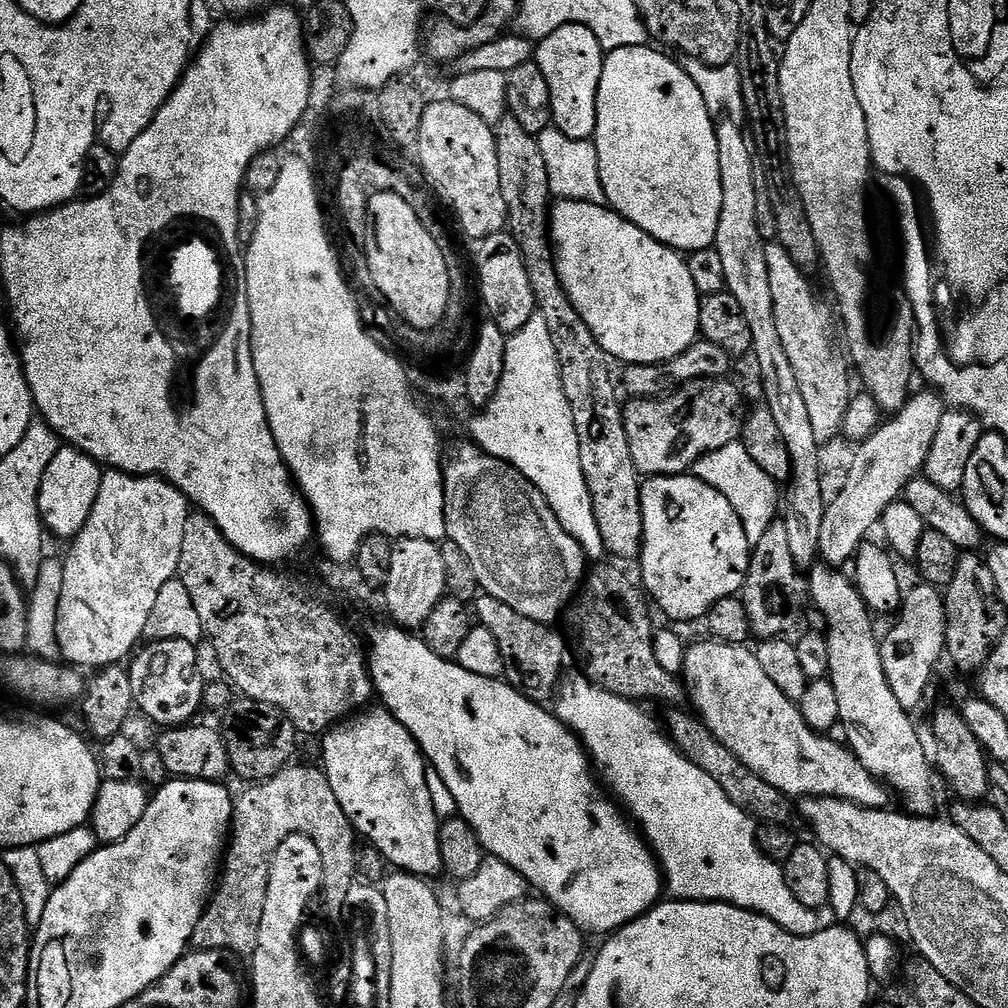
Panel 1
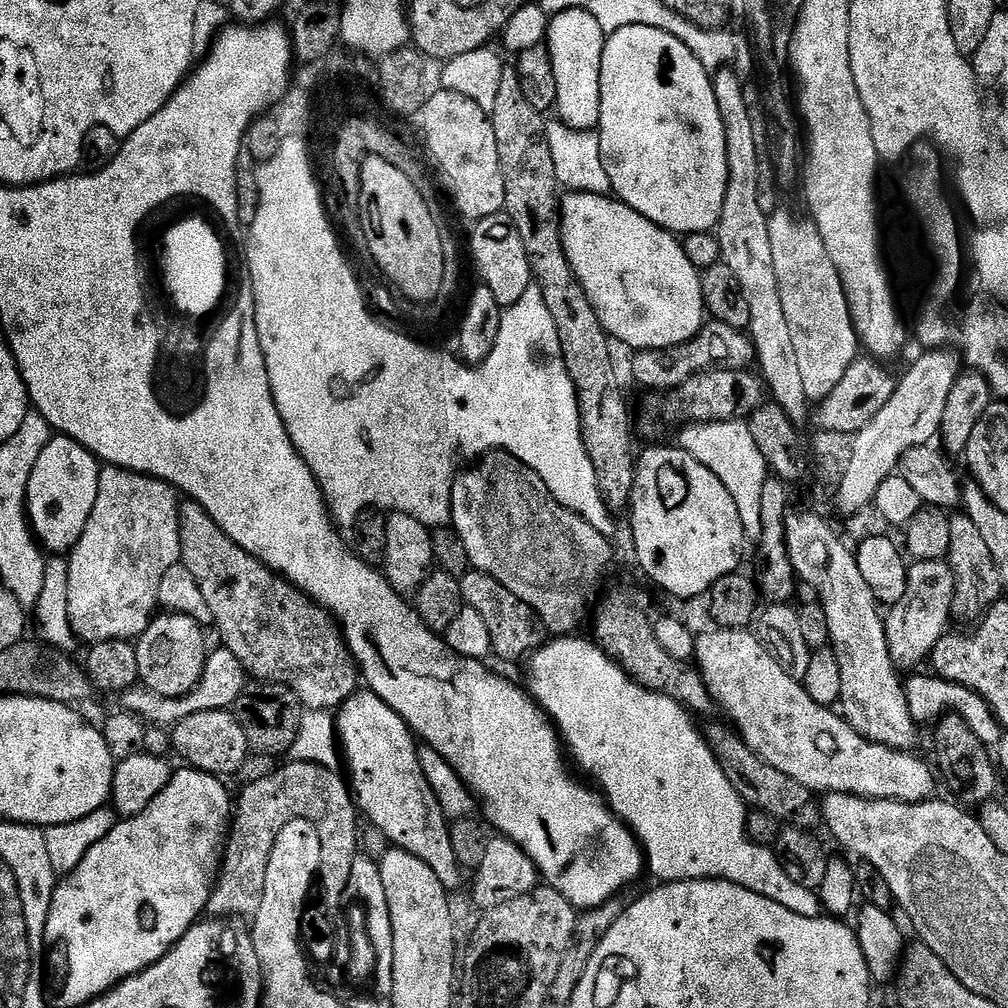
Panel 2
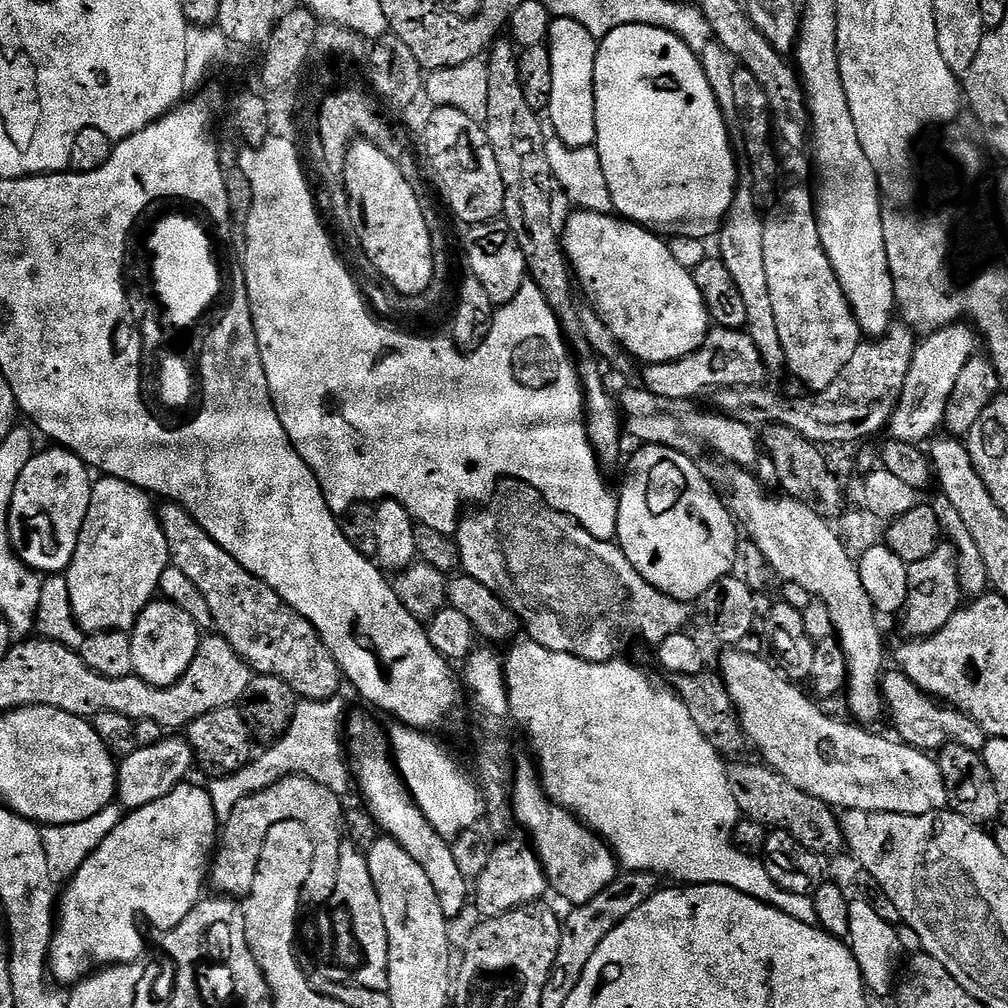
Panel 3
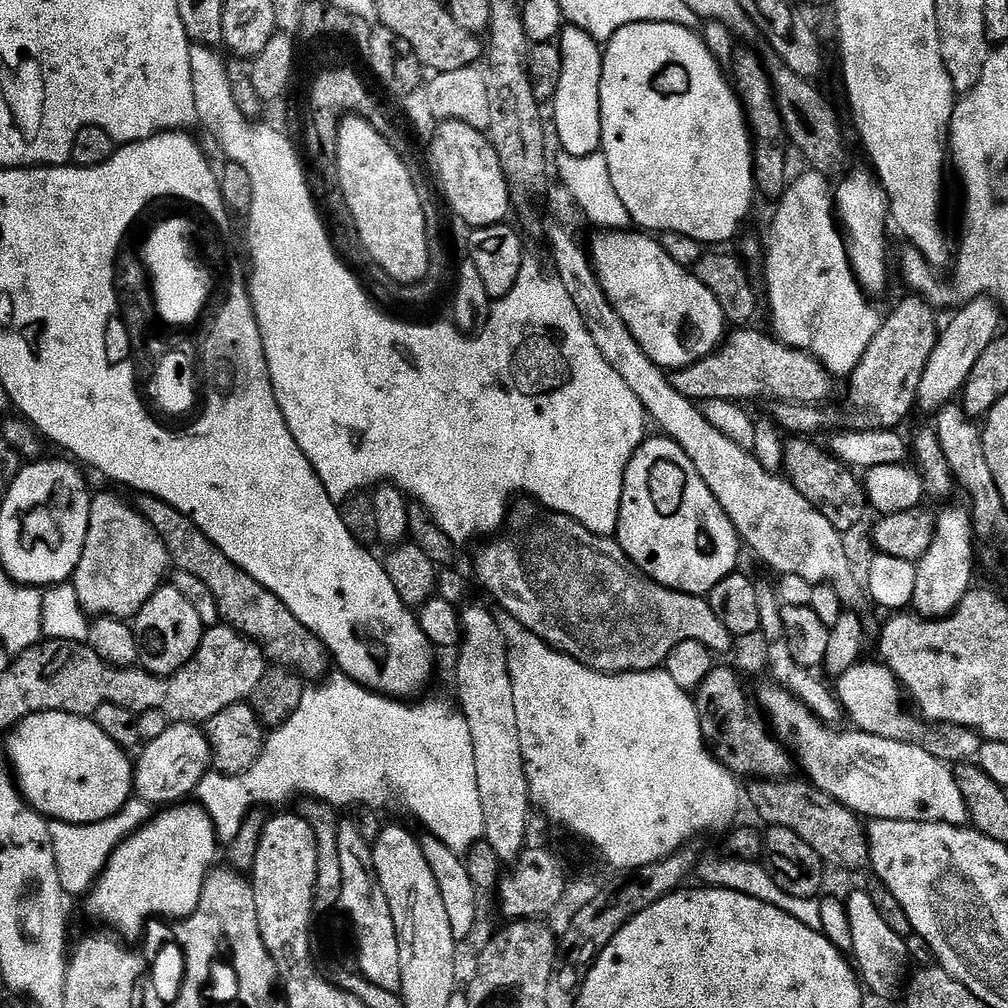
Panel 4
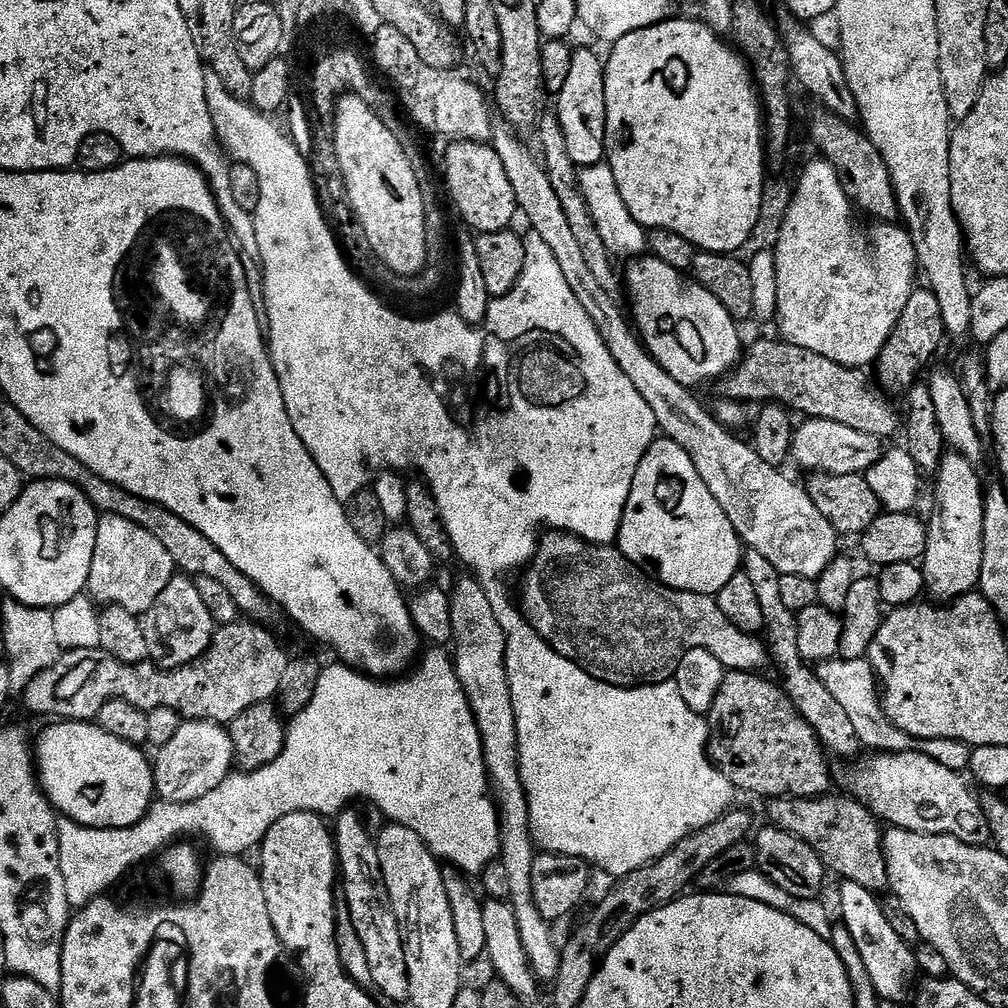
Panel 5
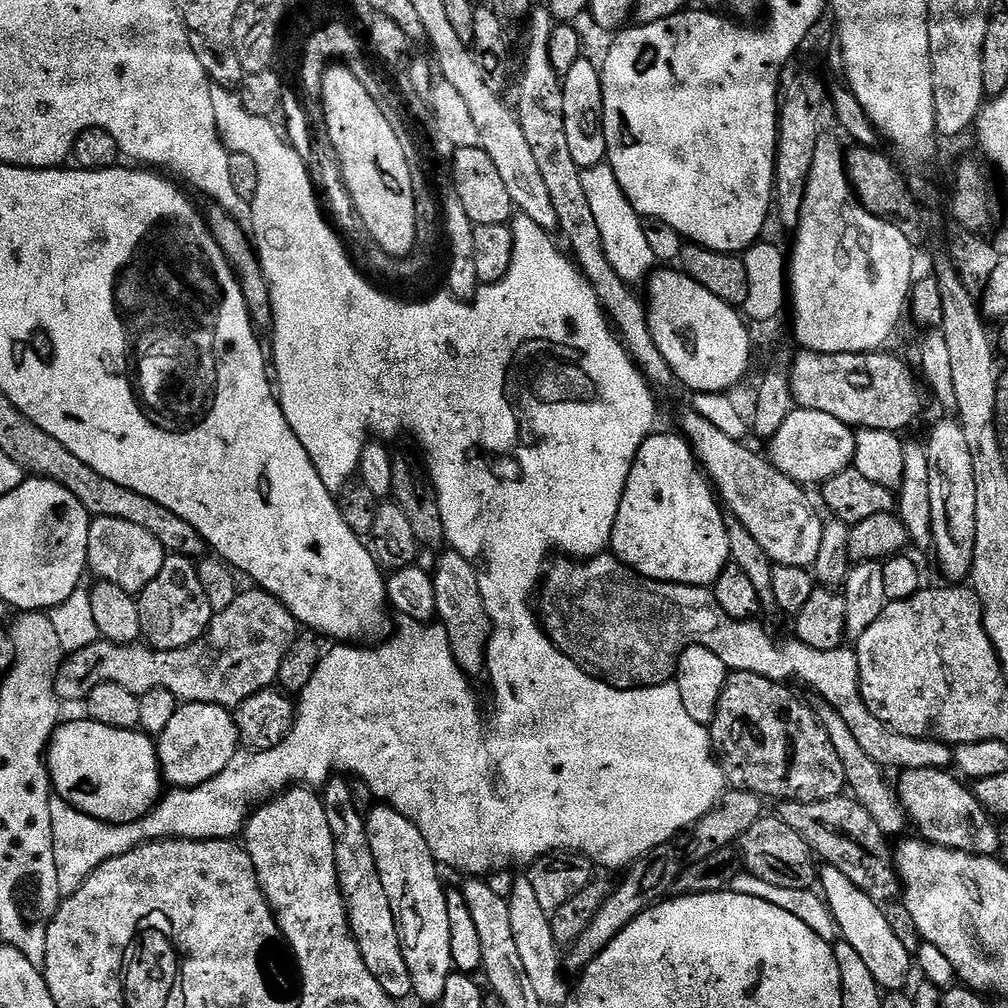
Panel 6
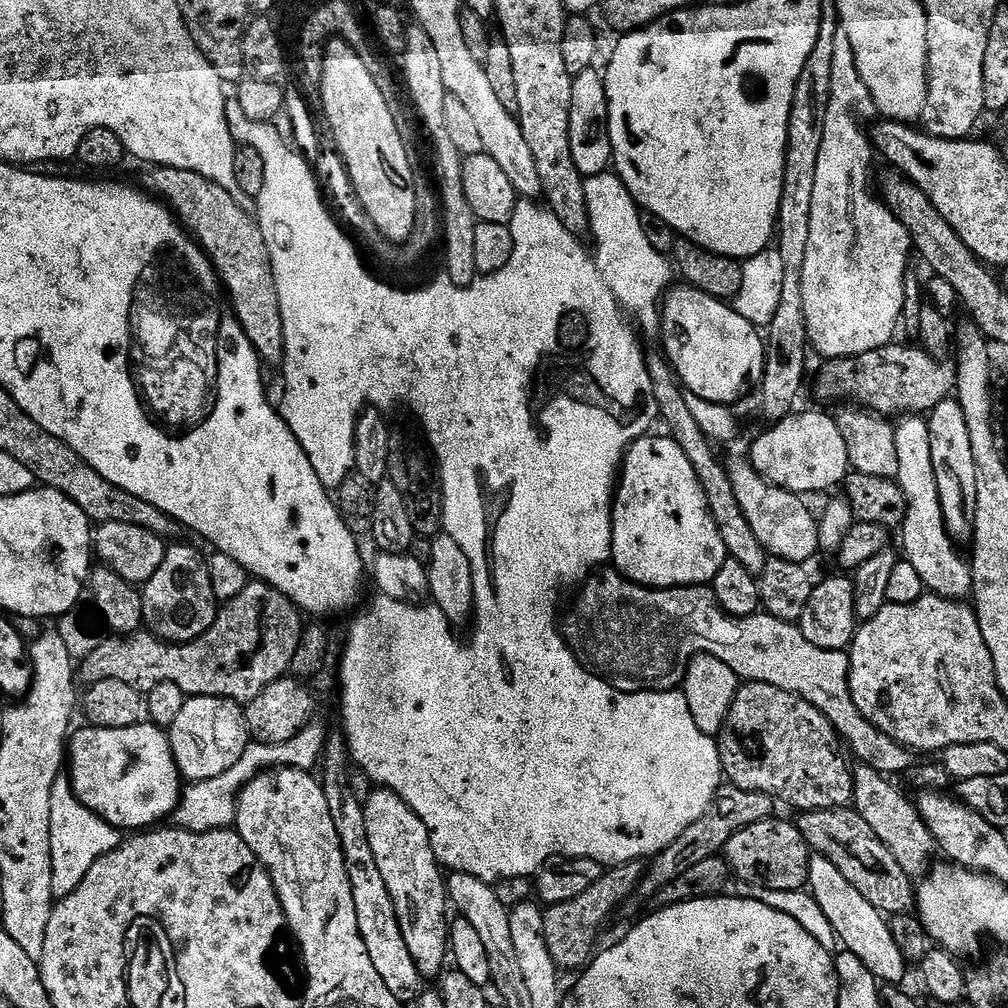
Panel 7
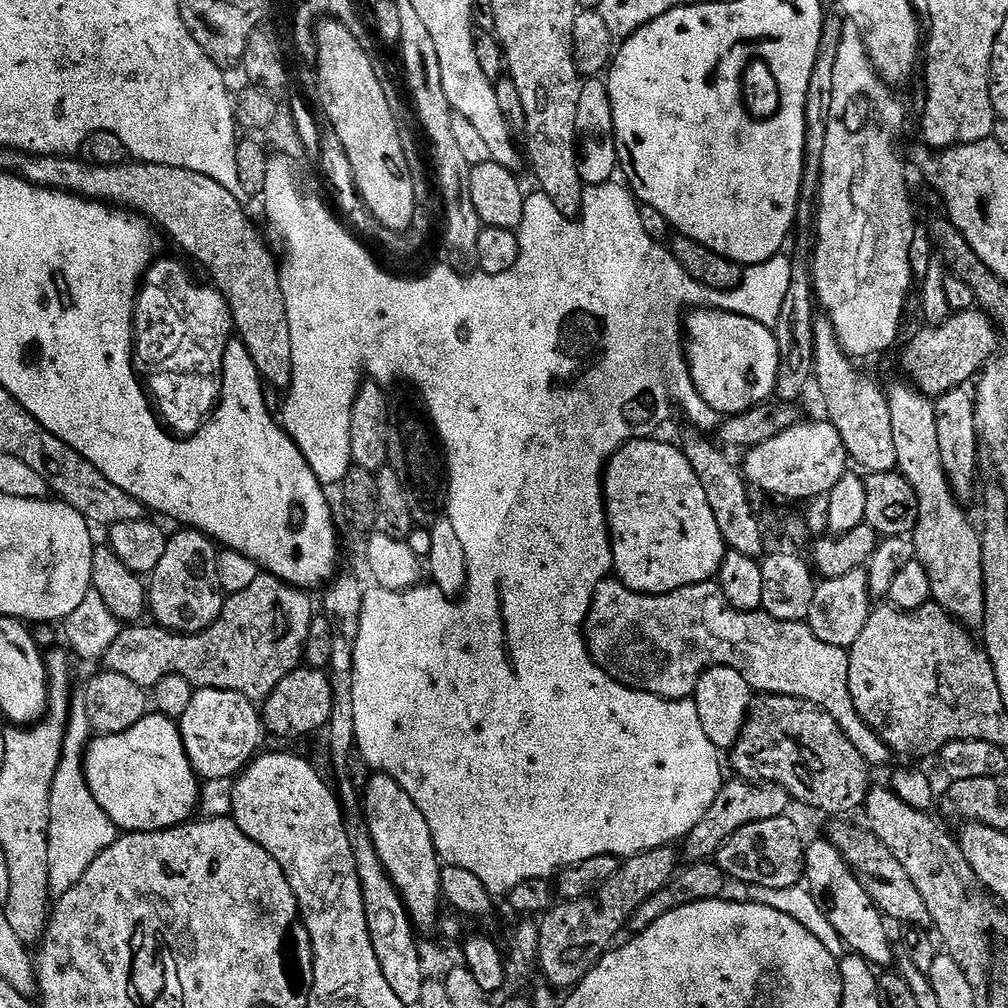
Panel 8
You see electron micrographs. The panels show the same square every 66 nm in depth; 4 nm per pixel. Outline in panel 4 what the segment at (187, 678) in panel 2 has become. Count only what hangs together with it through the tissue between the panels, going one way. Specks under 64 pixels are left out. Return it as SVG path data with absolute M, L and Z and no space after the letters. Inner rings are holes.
M170 582L161 586L146 602L146 606L142 606L142 610L134 617L134 627L140 641L139 667L156 676L172 676L178 669L186 667L194 658L206 631L202 618L198 618L198 610L194 610L194 606L190 606L190 602L186 600L186 594L182 594L182 590L178 590Z

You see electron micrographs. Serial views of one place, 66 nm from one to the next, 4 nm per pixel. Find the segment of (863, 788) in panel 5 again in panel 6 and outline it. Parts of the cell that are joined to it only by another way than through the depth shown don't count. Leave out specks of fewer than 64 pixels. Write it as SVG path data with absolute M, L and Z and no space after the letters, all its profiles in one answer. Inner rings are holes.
M909 768L901 771L898 795L909 821L920 827L919 835L930 844L973 852L975 856L996 856L1000 850L1000 828L976 800L971 787L963 788L951 771L943 768Z

